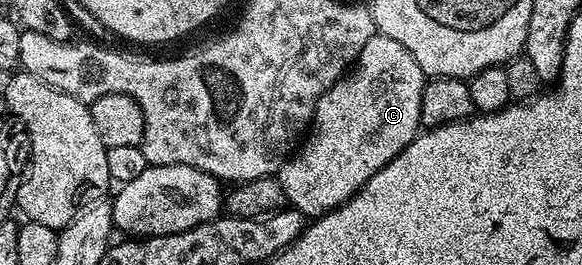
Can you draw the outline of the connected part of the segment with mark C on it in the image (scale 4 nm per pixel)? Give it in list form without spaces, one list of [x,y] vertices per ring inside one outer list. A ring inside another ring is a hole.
[[[381,35],[368,39],[352,71],[318,100],[314,120],[300,148],[287,157],[276,174],[287,202],[313,219],[356,195],[378,169],[396,159],[418,136],[423,84],[422,69],[396,39]]]

